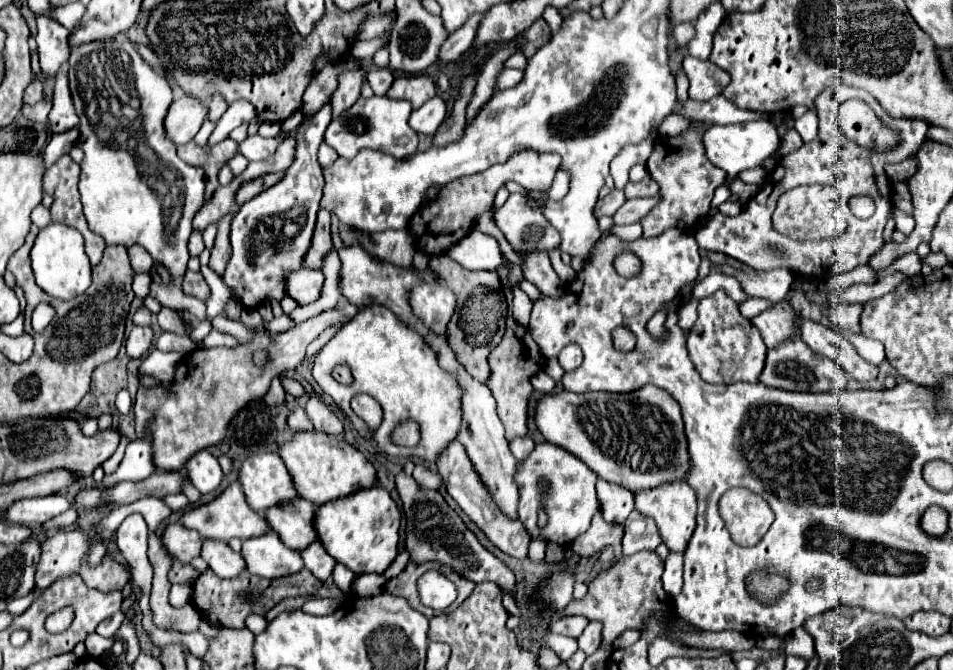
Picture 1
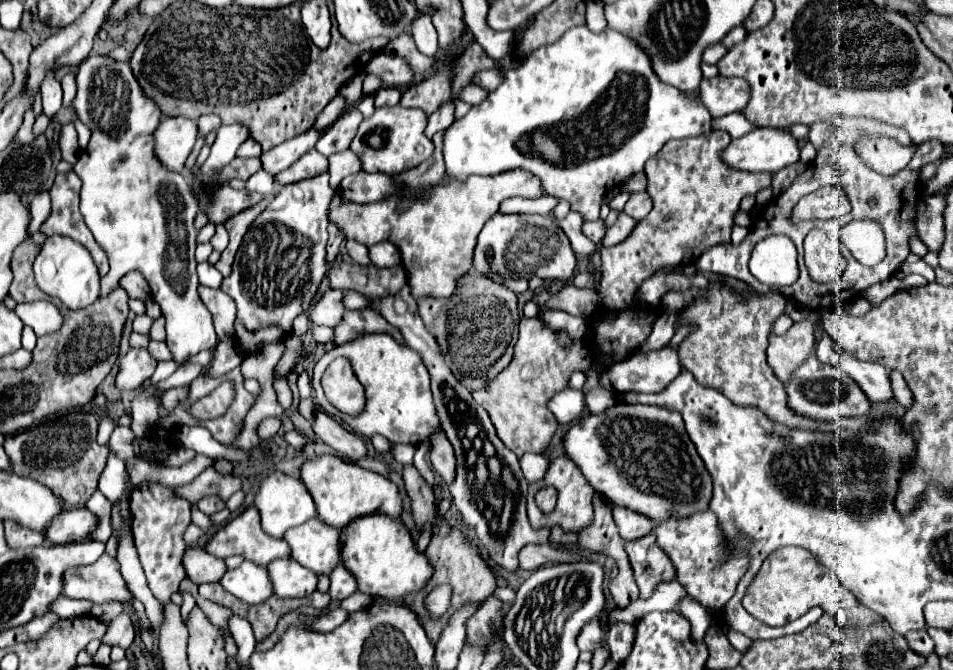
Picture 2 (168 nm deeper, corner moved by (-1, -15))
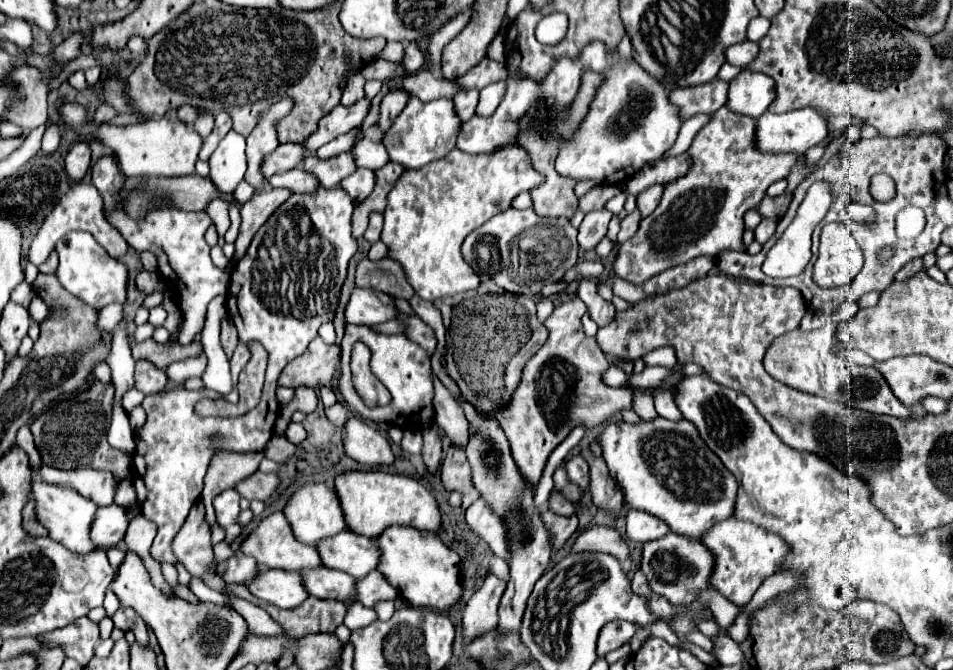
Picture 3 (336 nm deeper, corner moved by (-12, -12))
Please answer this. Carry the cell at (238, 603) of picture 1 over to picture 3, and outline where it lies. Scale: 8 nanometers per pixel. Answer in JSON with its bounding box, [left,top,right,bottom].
[226,585,346,639]

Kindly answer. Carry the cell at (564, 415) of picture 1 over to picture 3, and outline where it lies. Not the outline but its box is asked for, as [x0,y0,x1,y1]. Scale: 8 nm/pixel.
[598,417,738,539]

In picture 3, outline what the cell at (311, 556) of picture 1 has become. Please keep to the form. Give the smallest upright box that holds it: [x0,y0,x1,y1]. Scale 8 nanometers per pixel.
[356,571,398,607]

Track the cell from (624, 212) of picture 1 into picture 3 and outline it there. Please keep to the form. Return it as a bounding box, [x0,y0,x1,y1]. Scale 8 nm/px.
[618,211,640,245]

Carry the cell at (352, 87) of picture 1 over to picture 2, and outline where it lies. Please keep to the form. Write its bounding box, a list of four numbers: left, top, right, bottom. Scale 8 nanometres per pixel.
[315,108,363,156]

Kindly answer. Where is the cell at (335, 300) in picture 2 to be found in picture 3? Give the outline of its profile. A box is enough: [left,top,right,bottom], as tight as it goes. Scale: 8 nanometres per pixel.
[344,289,398,325]

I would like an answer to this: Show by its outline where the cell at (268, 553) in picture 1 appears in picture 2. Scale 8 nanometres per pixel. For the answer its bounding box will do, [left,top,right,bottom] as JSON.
[267,558,317,598]

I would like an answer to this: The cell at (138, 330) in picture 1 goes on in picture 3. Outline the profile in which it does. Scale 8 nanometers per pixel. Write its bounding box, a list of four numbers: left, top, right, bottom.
[136,361,168,395]

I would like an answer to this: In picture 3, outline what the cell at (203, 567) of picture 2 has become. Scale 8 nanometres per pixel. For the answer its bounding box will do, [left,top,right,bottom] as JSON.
[216,557,258,583]

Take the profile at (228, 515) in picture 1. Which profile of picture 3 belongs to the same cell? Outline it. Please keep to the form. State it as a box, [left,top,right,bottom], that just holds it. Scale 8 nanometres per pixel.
[240,511,320,571]

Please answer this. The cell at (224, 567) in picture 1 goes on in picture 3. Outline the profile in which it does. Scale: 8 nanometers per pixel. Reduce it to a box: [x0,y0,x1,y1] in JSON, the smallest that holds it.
[248,567,308,609]

